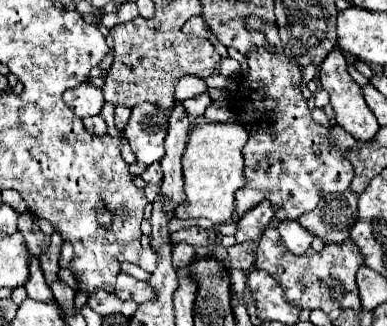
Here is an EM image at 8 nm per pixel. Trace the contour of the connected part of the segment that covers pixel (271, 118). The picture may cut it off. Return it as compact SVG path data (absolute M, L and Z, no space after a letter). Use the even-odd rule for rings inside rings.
M247 17L245 27L251 31L261 31L265 39L275 45L277 53L271 55L265 47L249 51L249 71L247 75L235 79L237 91L231 93L229 101L229 109L233 113L245 113L243 125L257 127L257 131L249 135L243 149L247 183L235 195L237 215L247 213L261 201L269 201L279 221L297 219L299 215L313 211L325 195L345 191L353 179L353 165L341 155L337 145L329 141L329 127L313 121L307 99L299 89L301 69L281 51L277 25L261 21L259 17ZM263 125L273 129L275 135L269 135Z

